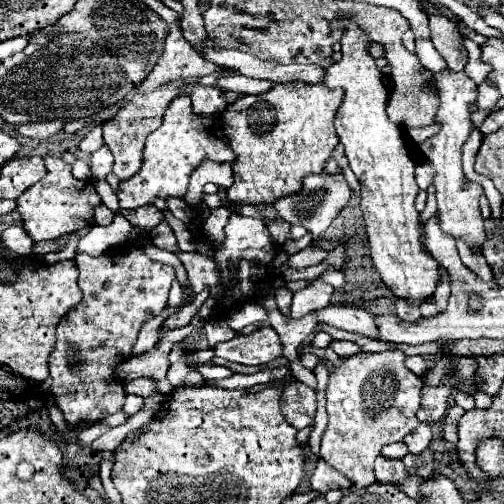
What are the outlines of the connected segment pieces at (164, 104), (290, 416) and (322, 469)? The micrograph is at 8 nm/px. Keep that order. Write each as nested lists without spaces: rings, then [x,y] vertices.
[[[186,80],[186,82],[176,82],[170,84],[166,88],[160,88],[156,92],[144,94],[144,96],[136,96],[128,106],[120,108],[118,114],[102,124],[104,130],[104,144],[112,150],[114,154],[114,174],[118,176],[118,180],[128,180],[128,176],[134,176],[140,170],[142,164],[142,150],[144,150],[144,140],[150,132],[154,132],[160,124],[162,124],[162,116],[164,110],[168,108],[170,100],[174,100],[176,96],[180,96],[180,88],[188,82],[196,82],[196,80]]]
[[[288,382],[276,388],[282,390],[280,410],[284,412],[288,424],[292,424],[296,430],[310,426],[316,414],[316,392],[302,382]]]
[[[318,458],[316,470],[310,476],[310,484],[312,490],[316,490],[318,494],[326,494],[332,488],[348,488],[352,482],[344,478],[338,470],[334,470],[324,458]]]

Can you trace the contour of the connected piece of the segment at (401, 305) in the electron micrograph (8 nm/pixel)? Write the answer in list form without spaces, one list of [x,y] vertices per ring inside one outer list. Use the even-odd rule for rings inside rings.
[[[398,300],[396,302],[396,316],[402,320],[420,320],[420,306],[418,304],[408,304],[408,300]]]

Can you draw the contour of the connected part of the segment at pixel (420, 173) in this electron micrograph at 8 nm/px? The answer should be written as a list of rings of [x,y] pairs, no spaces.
[[[428,162],[416,166],[416,180],[418,180],[420,190],[426,190],[432,184],[432,166]]]

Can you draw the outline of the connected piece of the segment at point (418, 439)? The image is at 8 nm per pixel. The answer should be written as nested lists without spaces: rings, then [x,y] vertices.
[[[424,422],[414,432],[404,436],[404,444],[408,446],[408,452],[412,452],[412,454],[420,454],[430,444],[430,440],[432,440],[432,430]]]

